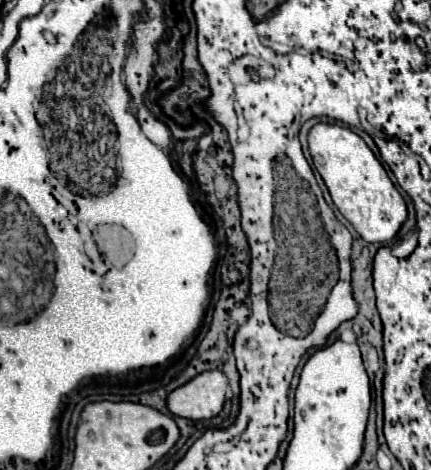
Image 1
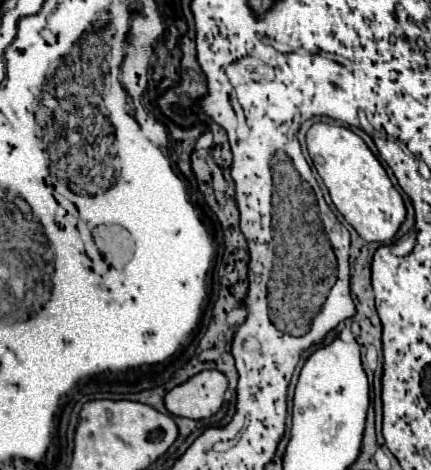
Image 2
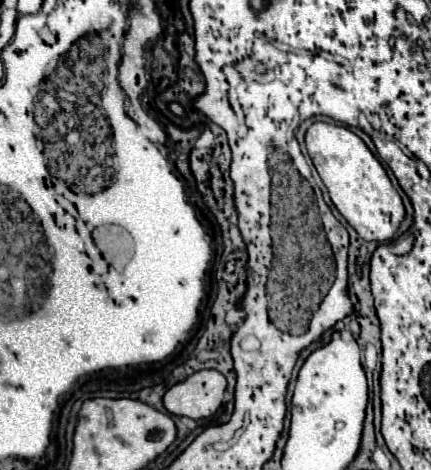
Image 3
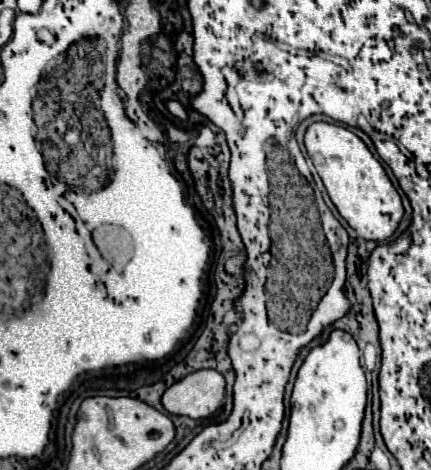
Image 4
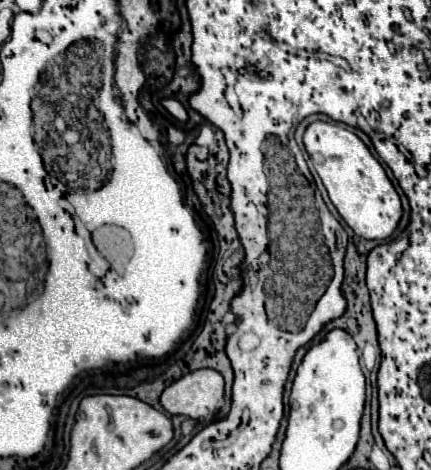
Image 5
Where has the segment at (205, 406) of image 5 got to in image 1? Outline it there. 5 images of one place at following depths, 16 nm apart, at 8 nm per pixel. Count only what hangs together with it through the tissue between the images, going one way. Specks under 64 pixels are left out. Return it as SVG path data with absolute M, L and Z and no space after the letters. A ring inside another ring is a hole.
M206 370L172 390L166 398L166 406L174 416L206 420L220 412L226 390L228 378L220 370Z

